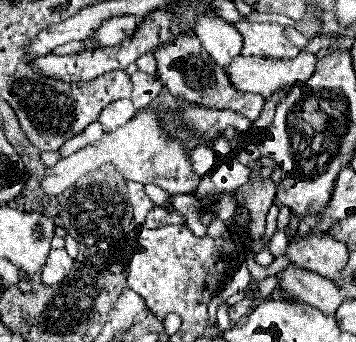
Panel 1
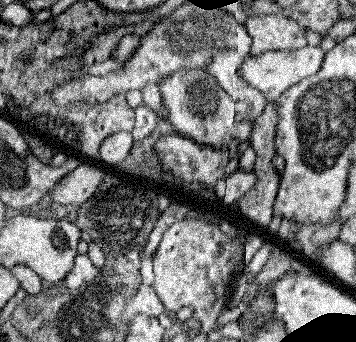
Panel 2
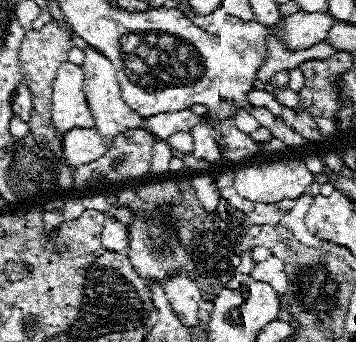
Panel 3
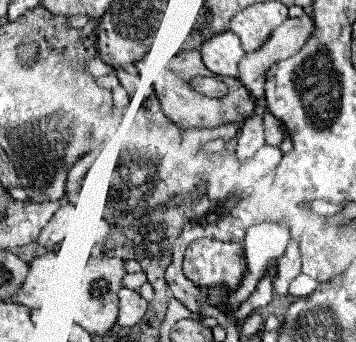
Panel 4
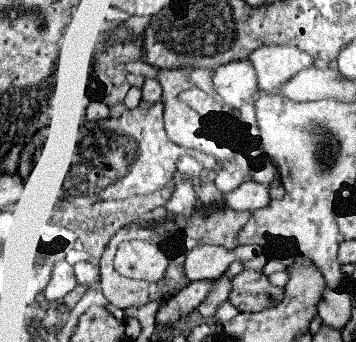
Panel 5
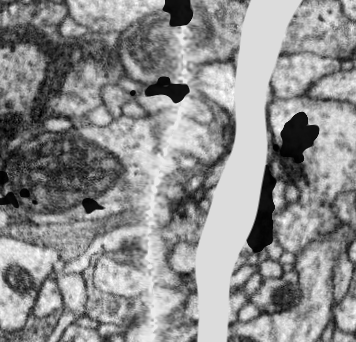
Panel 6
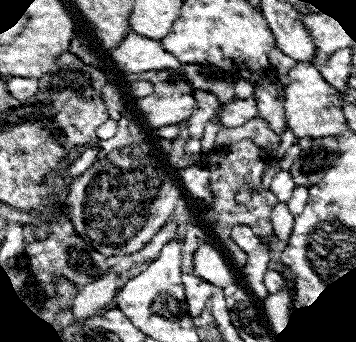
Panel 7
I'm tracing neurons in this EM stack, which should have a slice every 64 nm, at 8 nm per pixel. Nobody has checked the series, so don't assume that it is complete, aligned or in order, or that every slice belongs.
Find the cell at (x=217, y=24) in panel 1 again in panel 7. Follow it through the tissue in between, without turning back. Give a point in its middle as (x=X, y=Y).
(x=136, y=54)

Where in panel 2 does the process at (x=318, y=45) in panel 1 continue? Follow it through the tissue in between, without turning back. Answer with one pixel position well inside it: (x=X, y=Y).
(x=343, y=29)

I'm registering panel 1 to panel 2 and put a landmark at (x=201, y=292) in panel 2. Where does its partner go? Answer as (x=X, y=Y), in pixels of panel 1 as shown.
(x=181, y=289)

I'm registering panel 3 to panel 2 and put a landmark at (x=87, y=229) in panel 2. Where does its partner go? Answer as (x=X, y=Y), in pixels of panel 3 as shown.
(x=224, y=287)

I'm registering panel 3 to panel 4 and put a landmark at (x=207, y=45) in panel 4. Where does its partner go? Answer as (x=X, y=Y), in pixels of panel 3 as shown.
(x=77, y=154)

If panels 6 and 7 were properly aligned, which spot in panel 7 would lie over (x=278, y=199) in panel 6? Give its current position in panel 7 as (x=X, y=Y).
(x=234, y=104)

